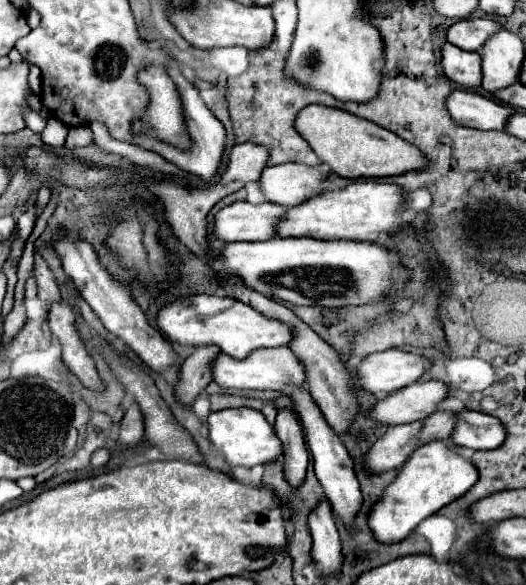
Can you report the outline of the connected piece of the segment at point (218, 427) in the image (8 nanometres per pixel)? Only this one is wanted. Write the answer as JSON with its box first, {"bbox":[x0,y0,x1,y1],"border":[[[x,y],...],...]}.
{"bbox":[208,408,282,468],"border":[[[226,408],[220,412],[210,412],[208,416],[210,442],[226,456],[232,466],[252,468],[258,464],[268,464],[282,456],[282,442],[274,428],[268,424],[262,412],[252,408]]]}

